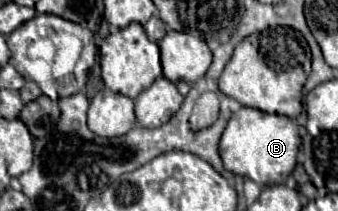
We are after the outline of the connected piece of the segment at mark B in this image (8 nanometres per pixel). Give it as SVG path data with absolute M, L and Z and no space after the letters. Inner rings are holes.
M245 106L229 118L227 128L219 142L223 166L229 172L247 176L257 184L285 182L285 178L293 172L297 164L297 148L299 148L299 128L295 120Z

